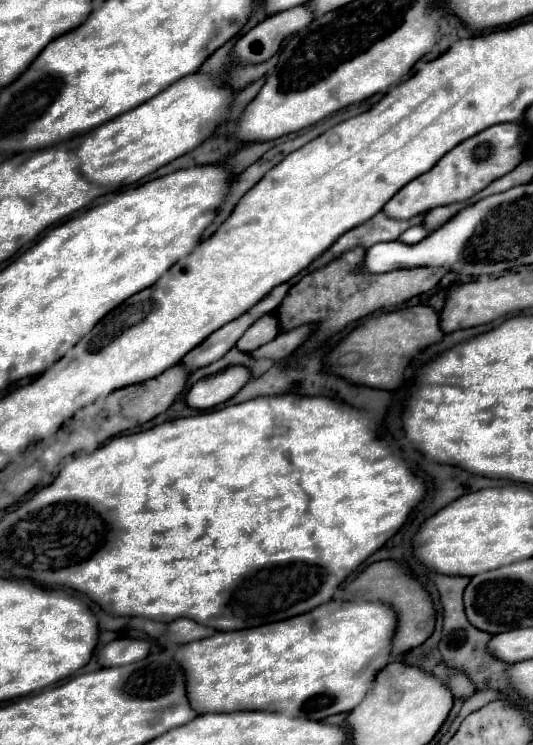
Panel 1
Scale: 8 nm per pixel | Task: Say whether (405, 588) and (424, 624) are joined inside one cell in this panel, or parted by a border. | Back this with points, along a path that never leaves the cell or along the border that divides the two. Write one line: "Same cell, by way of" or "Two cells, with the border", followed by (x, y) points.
Same cell, by way of (415, 605)

